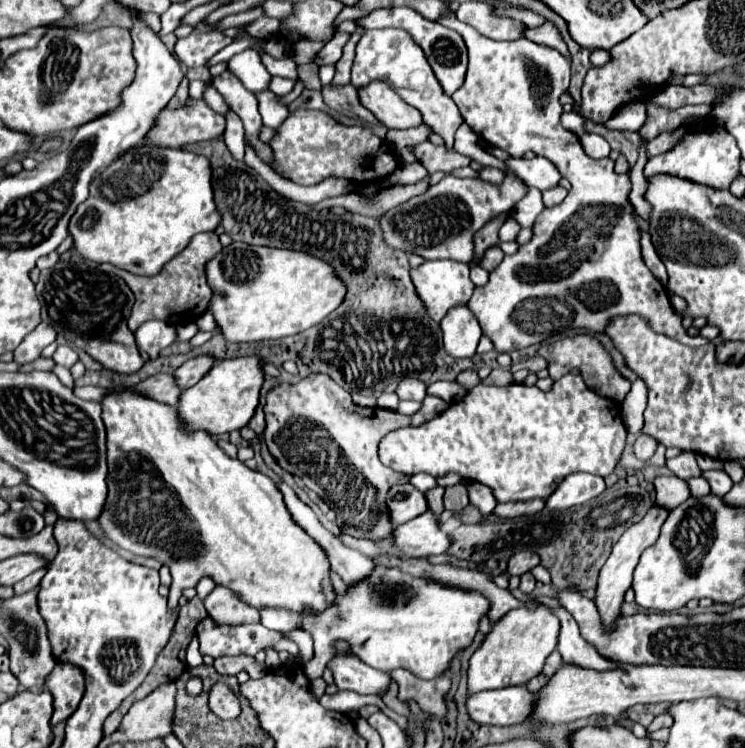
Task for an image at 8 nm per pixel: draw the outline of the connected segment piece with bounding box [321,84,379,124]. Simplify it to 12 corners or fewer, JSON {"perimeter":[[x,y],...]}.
{"perimeter":[[323,86],[329,108],[367,124],[379,124],[359,104],[357,88]]}

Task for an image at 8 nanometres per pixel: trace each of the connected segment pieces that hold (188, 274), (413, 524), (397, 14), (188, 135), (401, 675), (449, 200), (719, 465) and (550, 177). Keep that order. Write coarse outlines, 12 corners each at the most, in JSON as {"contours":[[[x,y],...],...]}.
{"contours":[[[215,232],[193,236],[157,276],[113,268],[135,294],[129,330],[195,322],[209,306]],[[425,514],[395,528],[407,556],[443,554],[451,538],[437,516]],[[407,6],[355,24],[403,28],[451,96],[465,80],[467,48],[455,30]],[[203,98],[163,108],[145,138],[181,148],[219,138],[225,116]],[[393,670],[401,702],[441,720],[447,714],[451,678],[419,680]],[[445,176],[381,218],[389,246],[469,264],[527,188]],[[695,453],[702,471],[723,469],[724,462]],[[543,156],[511,158],[507,166],[525,184],[555,188],[559,170]]]}

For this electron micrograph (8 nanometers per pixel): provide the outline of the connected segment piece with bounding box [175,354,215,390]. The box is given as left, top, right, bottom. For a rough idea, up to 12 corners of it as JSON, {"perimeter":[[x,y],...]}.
{"perimeter":[[199,354],[175,370],[181,386],[195,384],[211,370],[215,356]]}

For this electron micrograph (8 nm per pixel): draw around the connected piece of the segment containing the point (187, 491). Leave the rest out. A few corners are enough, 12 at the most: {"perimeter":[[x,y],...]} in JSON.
{"perimeter":[[105,394],[99,524],[255,608],[325,610],[327,556],[271,478],[177,408]]}

